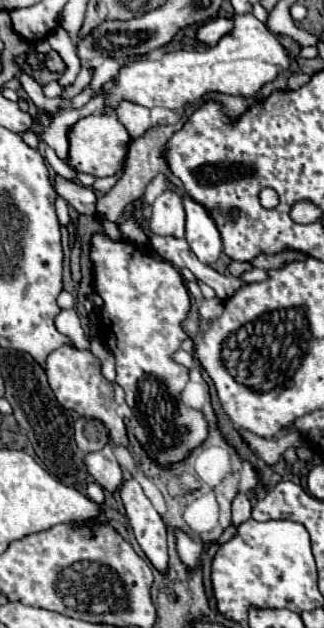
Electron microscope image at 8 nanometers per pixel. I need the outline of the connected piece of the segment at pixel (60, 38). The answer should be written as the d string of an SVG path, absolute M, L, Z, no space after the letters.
M56 27L48 37L46 37L46 41L50 43L50 47L62 57L62 61L64 61L64 65L66 65L66 71L60 75L60 83L64 83L64 87L68 85L68 83L72 83L74 81L74 77L78 75L78 71L80 71L80 59L78 59L78 55L76 55L76 45L74 45L74 39L70 37L70 33L66 31L66 29L62 29L62 27Z

